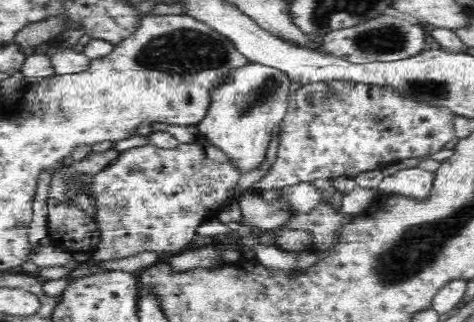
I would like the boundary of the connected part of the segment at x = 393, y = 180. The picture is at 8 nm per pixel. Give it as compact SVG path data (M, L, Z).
M416 166L385 176L377 189L388 195L400 195L406 198L424 200L430 196L434 181L435 172Z

